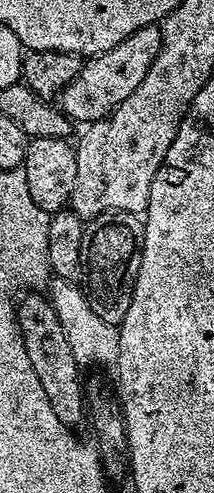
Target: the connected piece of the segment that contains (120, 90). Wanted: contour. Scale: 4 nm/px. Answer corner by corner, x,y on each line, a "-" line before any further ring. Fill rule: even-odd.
157,26
136,29
136,33
124,37
120,45
83,62
78,76
61,93
62,110
71,121
78,122
79,119
82,125
95,123
97,119
105,119
128,97
132,97
132,93
136,93
136,85
144,81
148,69
152,69
152,61
156,61
160,52
162,52
162,33

